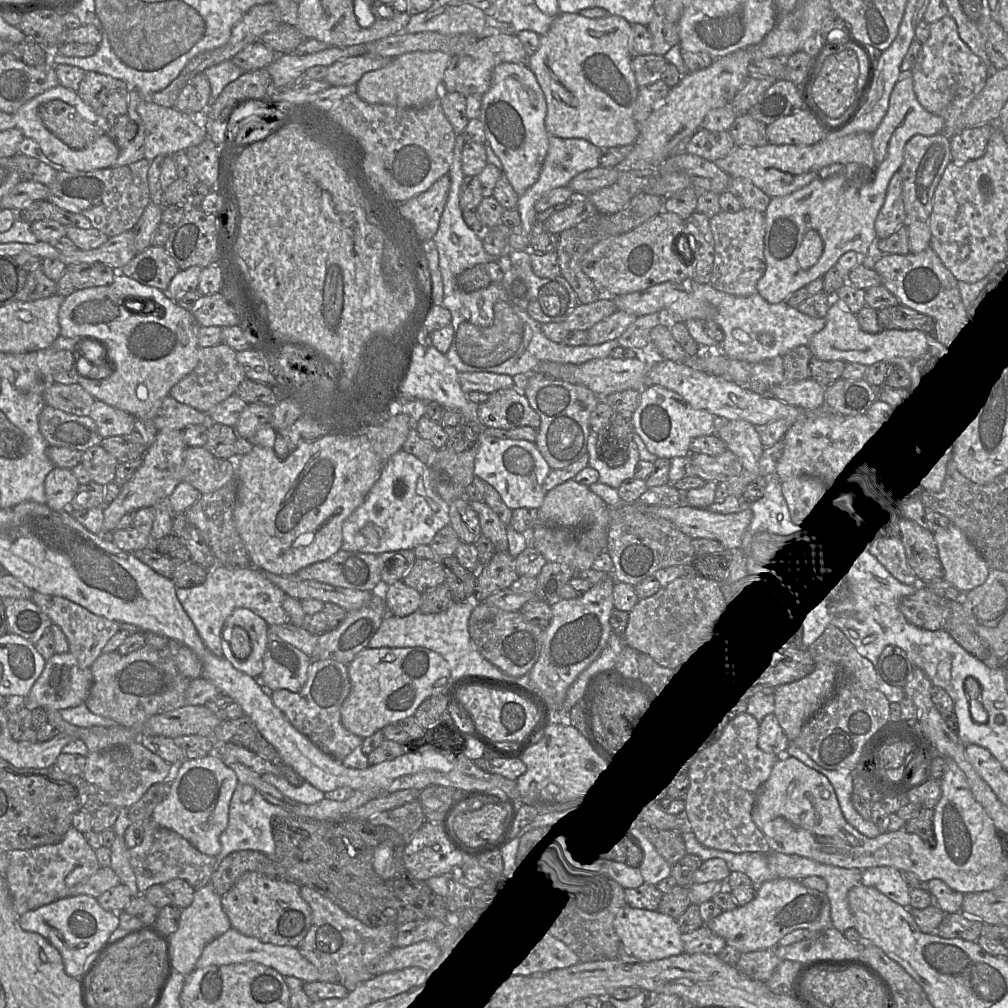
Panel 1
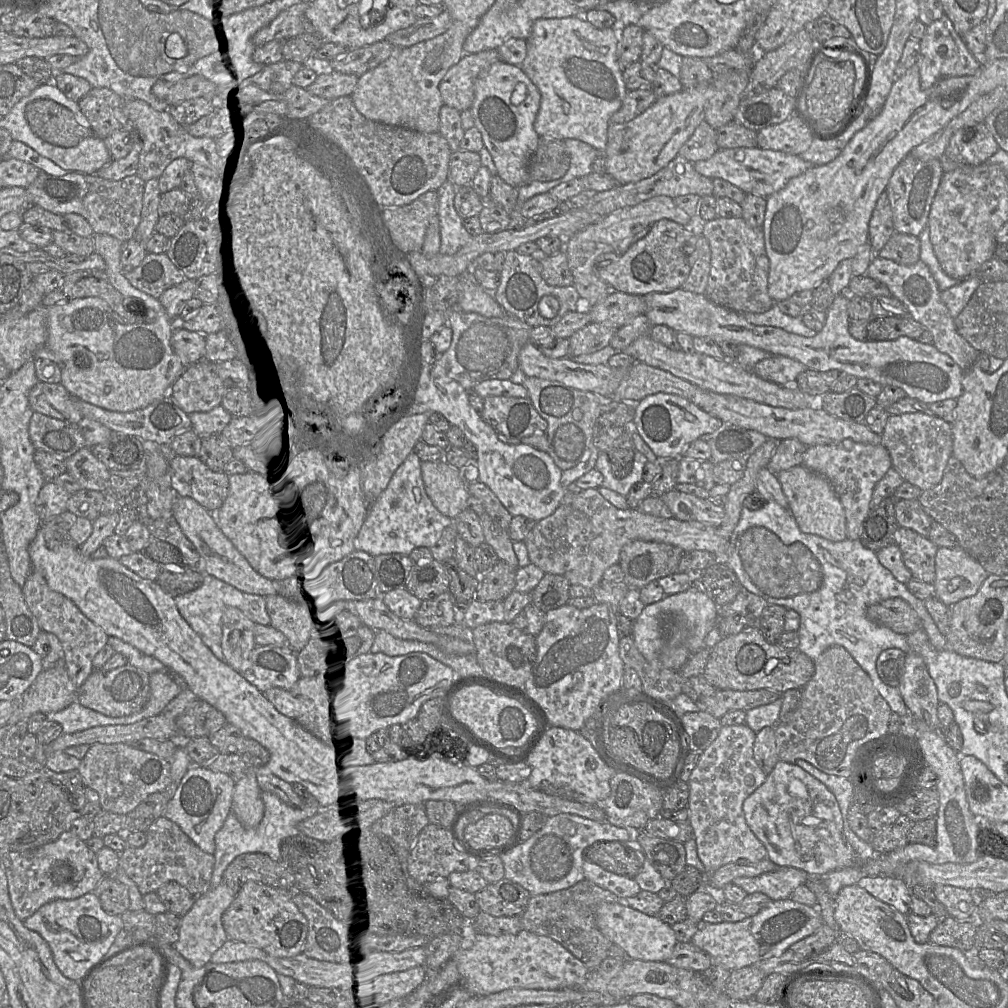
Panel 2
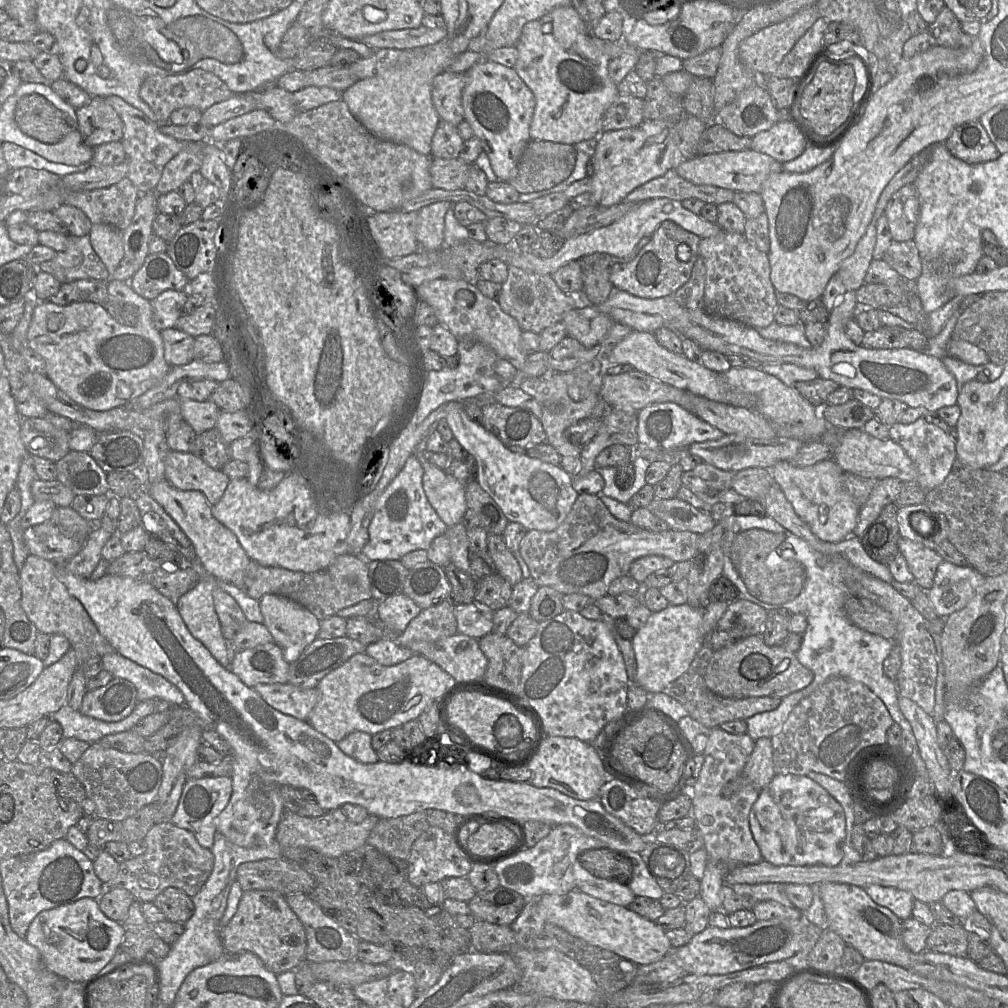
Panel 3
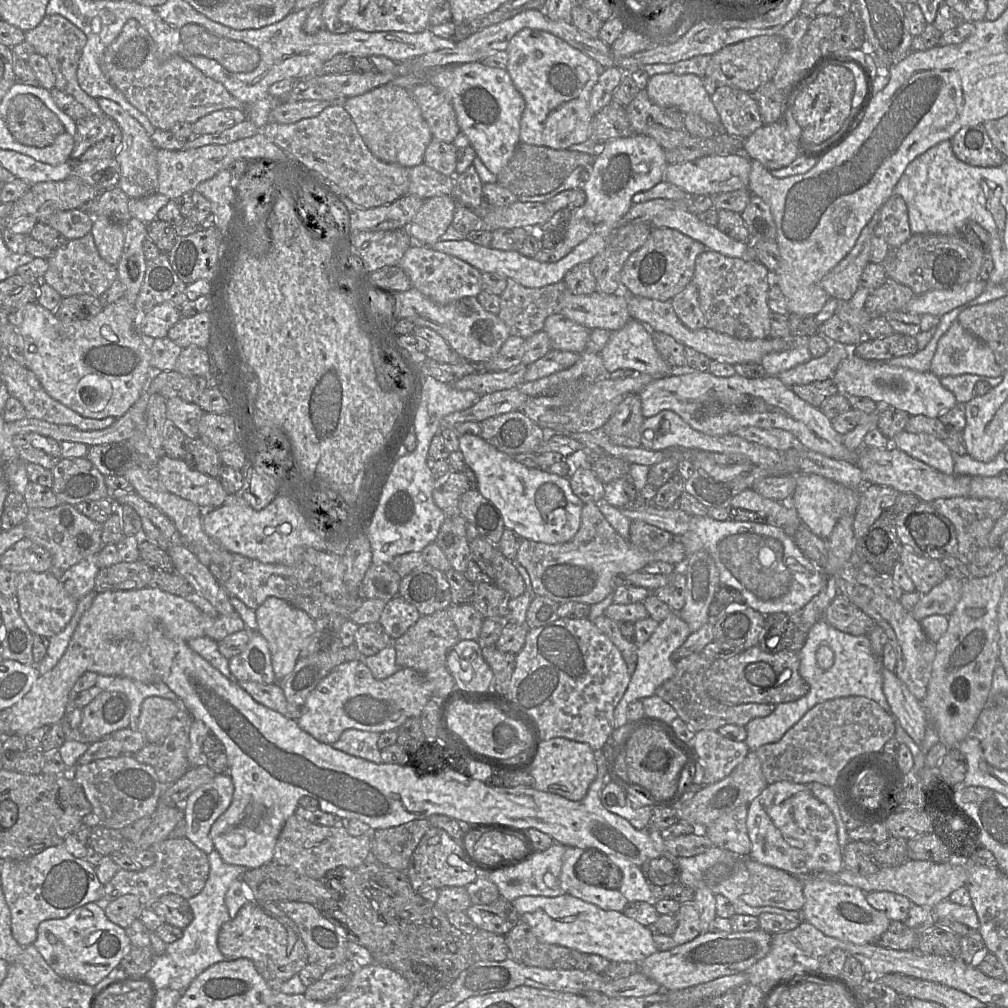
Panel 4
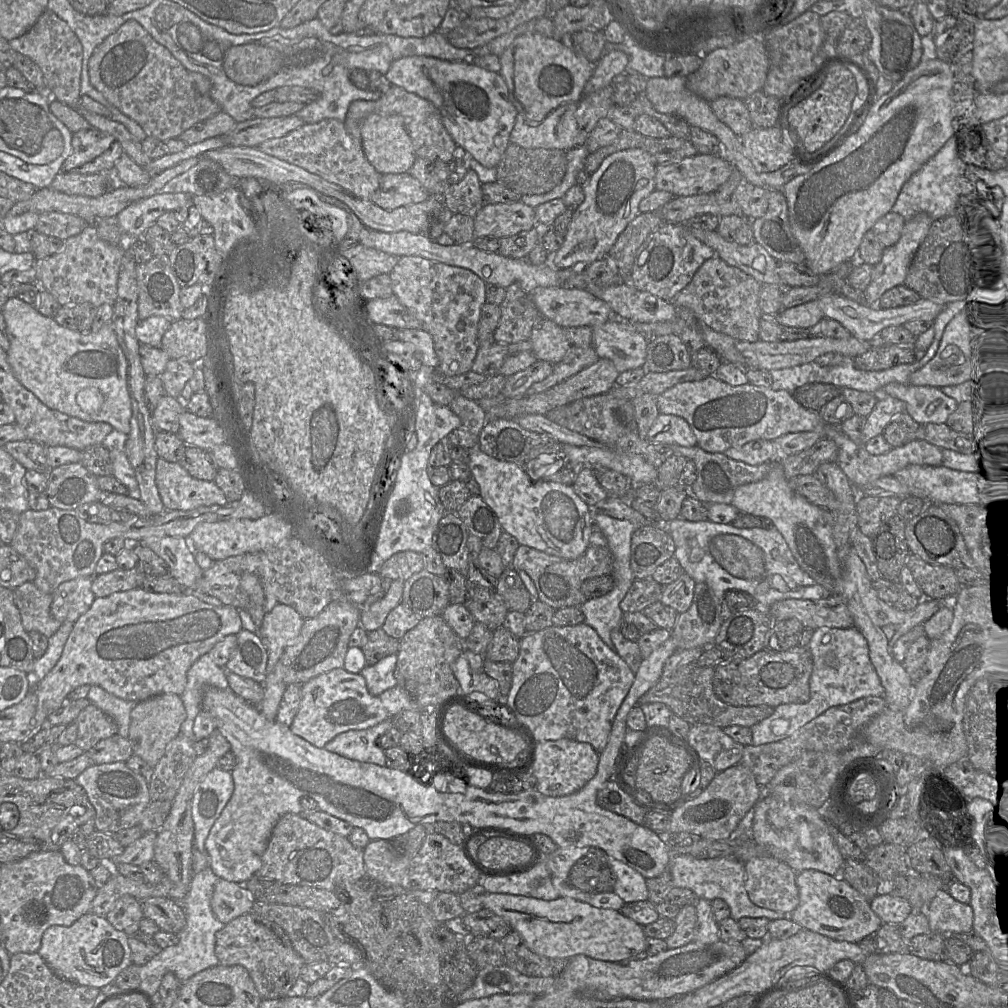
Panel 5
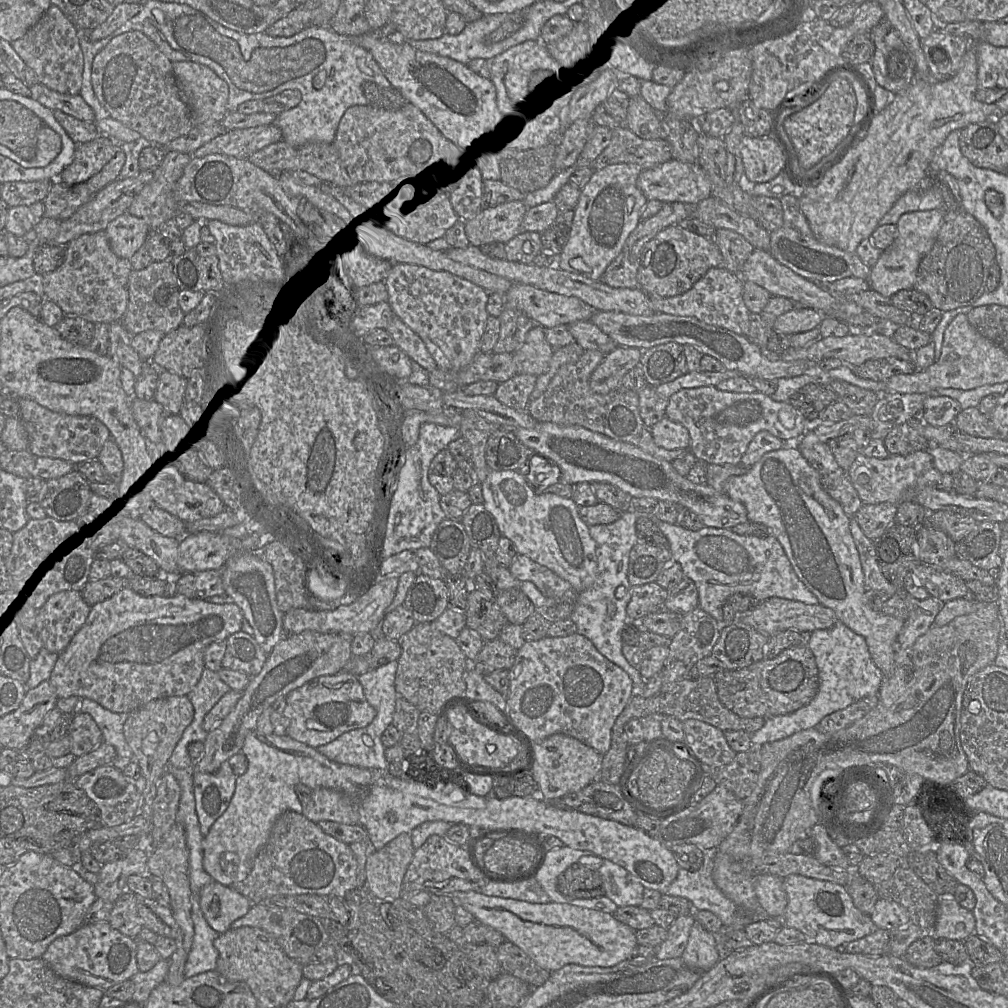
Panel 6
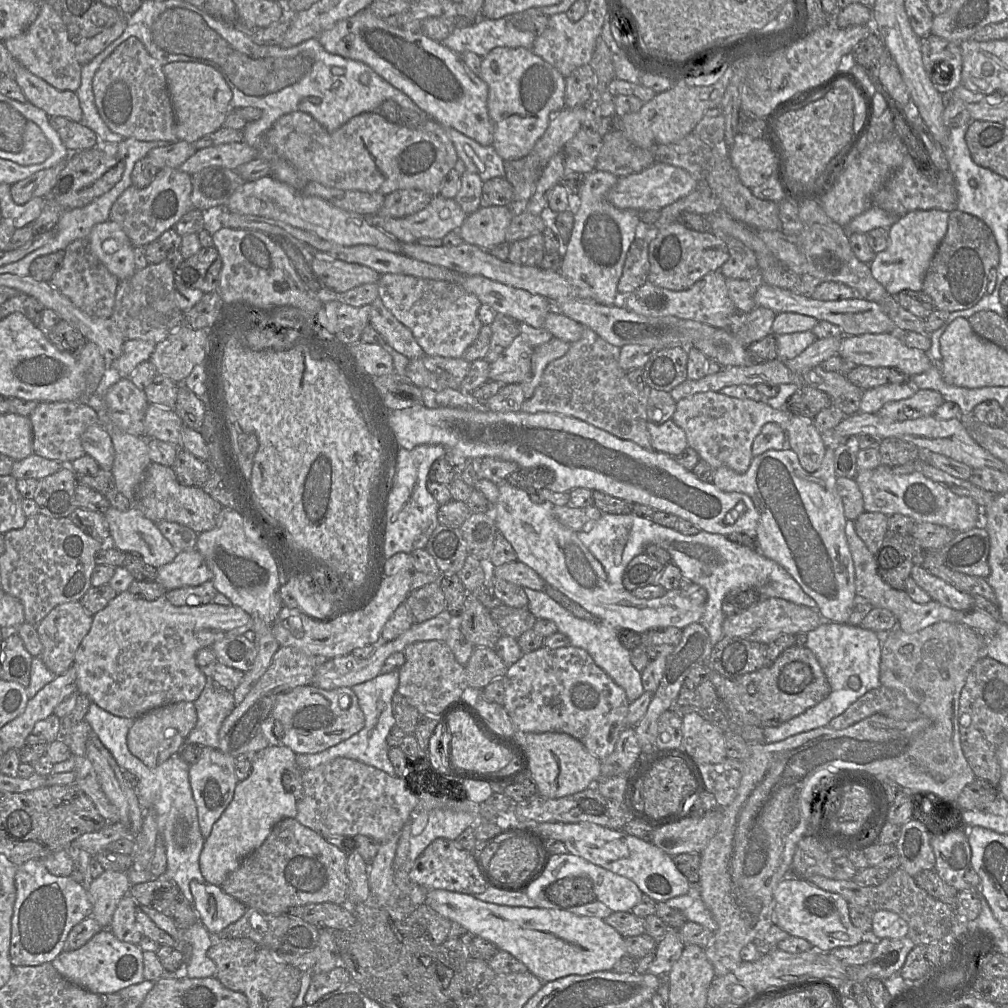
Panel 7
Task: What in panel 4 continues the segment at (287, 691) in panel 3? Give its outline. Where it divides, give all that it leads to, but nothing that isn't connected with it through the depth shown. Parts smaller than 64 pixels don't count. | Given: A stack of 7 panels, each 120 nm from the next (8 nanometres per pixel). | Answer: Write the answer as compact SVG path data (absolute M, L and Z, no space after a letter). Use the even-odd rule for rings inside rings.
M238 681L238 684L256 702L289 719L297 721L300 718L302 707L292 705L287 701L283 688L279 683L267 685L253 681Z

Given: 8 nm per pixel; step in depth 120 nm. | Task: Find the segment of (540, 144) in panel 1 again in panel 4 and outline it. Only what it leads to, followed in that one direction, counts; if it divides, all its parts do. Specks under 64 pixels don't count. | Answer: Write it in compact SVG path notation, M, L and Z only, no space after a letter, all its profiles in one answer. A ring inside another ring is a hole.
M481 62L435 67L426 75L426 81L433 84L450 100L460 129L469 140L470 146L485 167L496 176L508 164L520 143L520 121L525 108L522 95L515 88L506 69L492 68Z

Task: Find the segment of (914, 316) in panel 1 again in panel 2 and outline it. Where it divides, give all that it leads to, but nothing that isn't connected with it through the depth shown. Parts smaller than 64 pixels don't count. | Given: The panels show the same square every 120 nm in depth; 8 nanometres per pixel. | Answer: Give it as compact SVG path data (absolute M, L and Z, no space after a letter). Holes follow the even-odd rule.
M910 315L872 317L867 330L866 341L890 341L906 336L924 344L933 344L932 334Z

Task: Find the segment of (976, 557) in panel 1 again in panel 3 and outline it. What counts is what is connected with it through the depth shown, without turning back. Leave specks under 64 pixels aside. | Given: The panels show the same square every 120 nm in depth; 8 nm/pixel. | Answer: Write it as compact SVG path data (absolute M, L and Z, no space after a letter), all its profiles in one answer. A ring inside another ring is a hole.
M942 561L931 589L926 591L936 614L946 618L963 609L972 600L984 578L971 566L961 567Z

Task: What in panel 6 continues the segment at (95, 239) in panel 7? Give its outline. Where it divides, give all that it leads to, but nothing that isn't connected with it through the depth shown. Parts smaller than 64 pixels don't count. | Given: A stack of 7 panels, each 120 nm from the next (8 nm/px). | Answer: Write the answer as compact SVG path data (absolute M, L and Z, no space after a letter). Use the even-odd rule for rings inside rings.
M125 212L112 220L104 232L113 253L129 260L143 246L149 226L144 219Z

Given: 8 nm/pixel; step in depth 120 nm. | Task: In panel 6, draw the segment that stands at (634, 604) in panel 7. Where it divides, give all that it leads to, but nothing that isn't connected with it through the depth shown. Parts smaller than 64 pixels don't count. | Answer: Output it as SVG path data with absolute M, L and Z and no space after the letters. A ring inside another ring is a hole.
M490 470L481 483L485 508L494 517L501 536L510 539L518 554L526 555L533 561L553 571L568 581L577 592L588 589L597 575L596 543L592 539L589 526L581 519L579 507L572 498L564 498L553 493L536 494L526 479L514 470Z

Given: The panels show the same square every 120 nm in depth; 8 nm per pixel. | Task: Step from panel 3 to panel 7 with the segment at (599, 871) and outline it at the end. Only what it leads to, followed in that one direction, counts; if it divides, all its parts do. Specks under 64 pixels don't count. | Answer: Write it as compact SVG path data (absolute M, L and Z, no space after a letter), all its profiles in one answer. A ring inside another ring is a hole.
M583 876L559 879L546 888L545 895L562 909L582 906L597 899L592 881Z

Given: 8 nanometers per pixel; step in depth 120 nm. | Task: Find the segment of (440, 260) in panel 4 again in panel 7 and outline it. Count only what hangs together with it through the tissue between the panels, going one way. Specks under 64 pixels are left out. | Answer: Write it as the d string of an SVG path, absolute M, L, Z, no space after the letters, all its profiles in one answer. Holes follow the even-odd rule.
M382 274L378 281L379 297L394 317L406 326L424 353L445 358L462 358L464 352L478 337L483 326L478 316L480 300L462 286L443 280L431 280L403 274Z

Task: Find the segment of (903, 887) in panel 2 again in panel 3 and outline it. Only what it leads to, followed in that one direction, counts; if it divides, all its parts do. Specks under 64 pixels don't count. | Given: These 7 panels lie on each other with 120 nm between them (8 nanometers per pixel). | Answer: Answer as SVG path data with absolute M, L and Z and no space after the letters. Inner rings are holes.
M868 885L863 889L876 904L888 908L900 920L911 917L914 897L910 892L880 885Z

